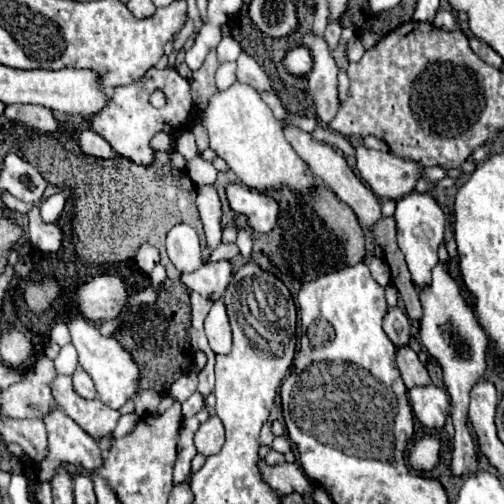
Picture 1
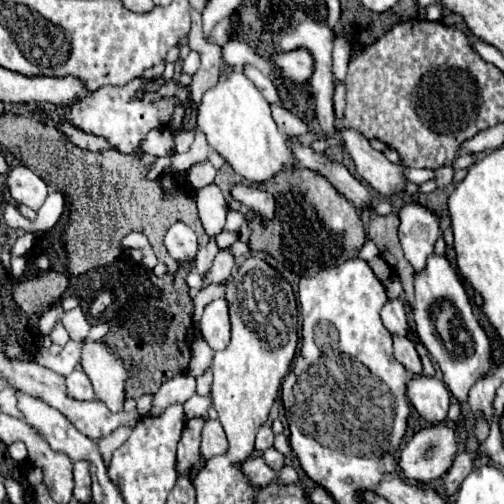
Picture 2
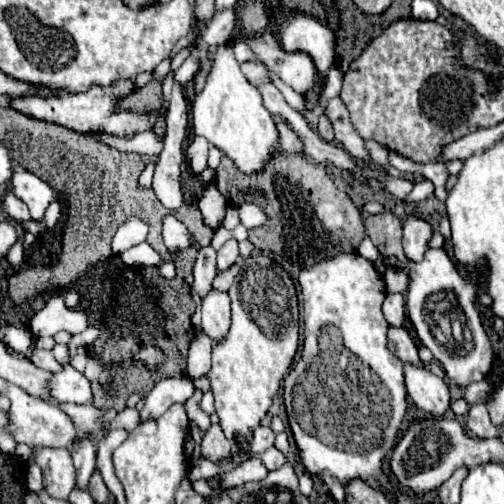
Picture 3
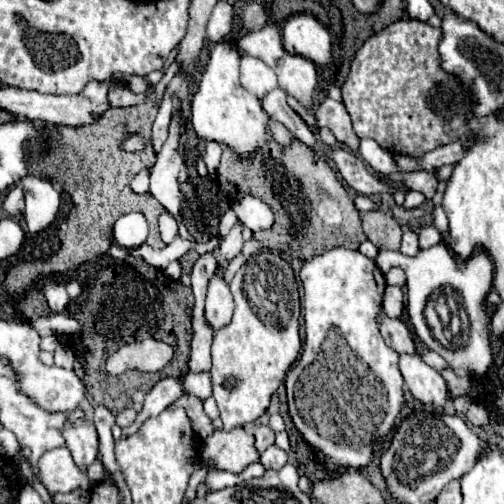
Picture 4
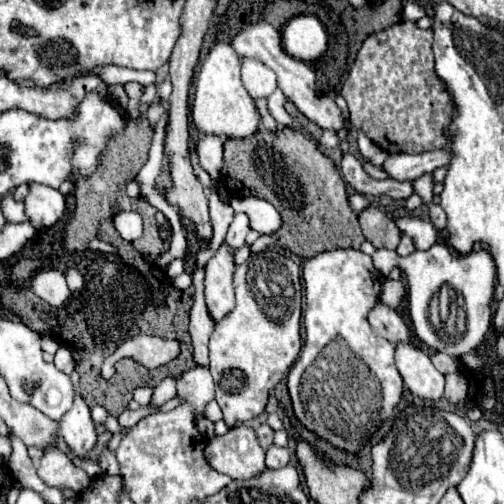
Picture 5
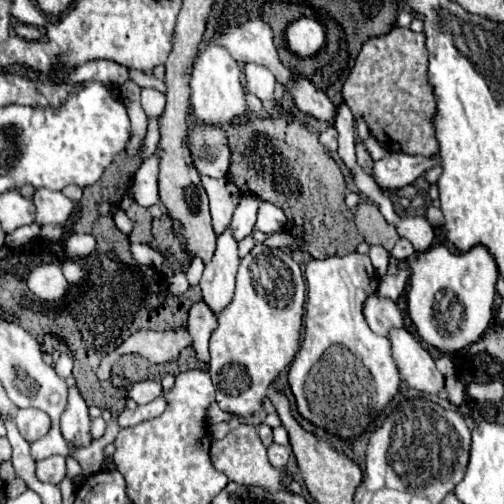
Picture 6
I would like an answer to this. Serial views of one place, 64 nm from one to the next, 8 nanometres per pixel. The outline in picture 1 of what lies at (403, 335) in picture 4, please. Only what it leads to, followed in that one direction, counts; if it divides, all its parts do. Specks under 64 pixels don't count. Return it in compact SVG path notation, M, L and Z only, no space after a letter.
M406 344L406 346L400 346L396 350L396 364L402 372L402 378L404 378L404 384L408 388L412 386L424 386L424 384L430 384L430 376L428 376L428 370L422 366L422 362L418 360L418 354Z

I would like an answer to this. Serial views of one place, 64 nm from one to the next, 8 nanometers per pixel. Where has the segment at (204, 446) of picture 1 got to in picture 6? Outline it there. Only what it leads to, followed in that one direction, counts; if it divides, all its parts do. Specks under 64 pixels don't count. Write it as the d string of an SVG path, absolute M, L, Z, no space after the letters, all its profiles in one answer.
M240 424L236 428L232 428L226 438L214 440L210 456L212 456L214 468L224 472L228 476L228 480L232 480L236 484L262 486L262 488L268 488L268 492L276 492L282 488L282 472L284 470L272 468L272 464L268 462L268 456L266 456L266 448L260 442L258 432L252 424Z

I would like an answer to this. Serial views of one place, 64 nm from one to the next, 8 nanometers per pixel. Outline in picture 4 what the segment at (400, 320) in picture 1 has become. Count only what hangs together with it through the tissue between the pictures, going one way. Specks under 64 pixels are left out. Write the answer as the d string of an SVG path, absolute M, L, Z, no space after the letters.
M386 286L384 292L384 300L382 300L382 310L390 316L390 318L398 318L402 314L404 308L404 292L400 286Z

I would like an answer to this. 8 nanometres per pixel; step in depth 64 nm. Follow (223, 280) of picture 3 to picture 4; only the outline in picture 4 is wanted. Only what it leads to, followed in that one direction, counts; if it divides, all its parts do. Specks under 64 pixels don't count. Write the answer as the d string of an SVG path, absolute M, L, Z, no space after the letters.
M238 254L234 256L230 262L228 262L228 268L226 268L226 282L230 282L234 278L234 274L240 270L240 266L246 262L246 256L244 254Z

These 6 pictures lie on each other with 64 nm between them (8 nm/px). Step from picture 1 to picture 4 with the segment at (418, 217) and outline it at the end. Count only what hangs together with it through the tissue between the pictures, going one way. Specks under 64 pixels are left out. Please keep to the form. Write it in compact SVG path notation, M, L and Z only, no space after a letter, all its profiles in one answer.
M406 230L404 236L402 236L402 248L400 248L402 254L408 254L408 256L416 256L420 252L420 246L418 246L418 234L412 232L412 230Z

